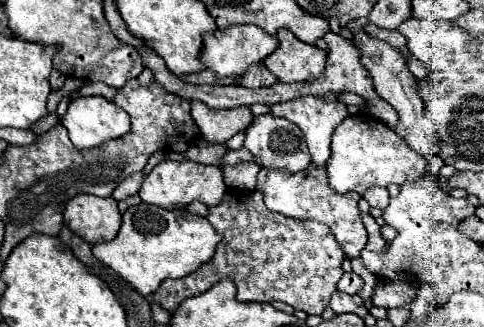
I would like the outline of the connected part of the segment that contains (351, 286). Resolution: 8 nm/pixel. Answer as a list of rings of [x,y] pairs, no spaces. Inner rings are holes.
[[[349,272],[349,274],[343,274],[339,284],[337,284],[337,290],[345,292],[345,294],[357,294],[363,286],[363,280],[355,274],[355,272]]]

